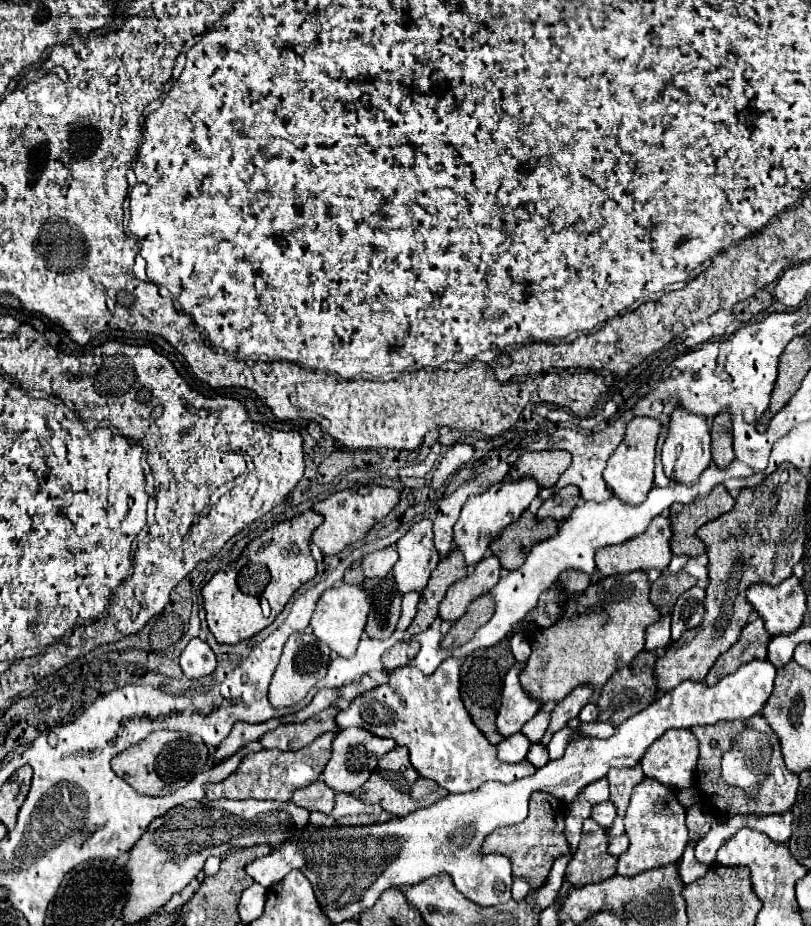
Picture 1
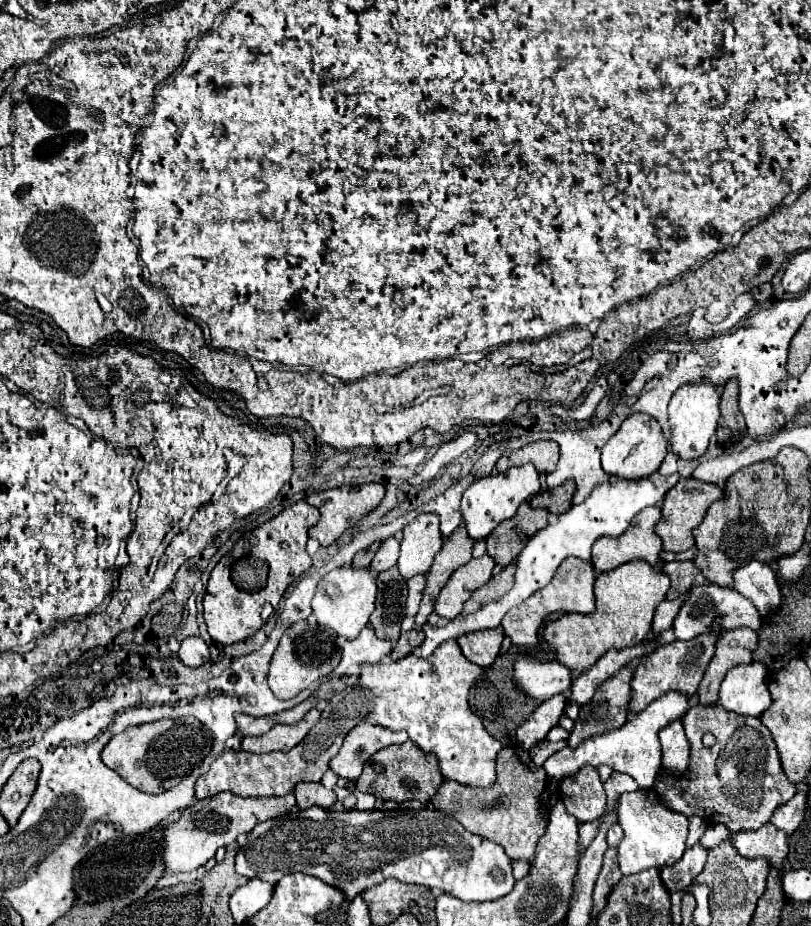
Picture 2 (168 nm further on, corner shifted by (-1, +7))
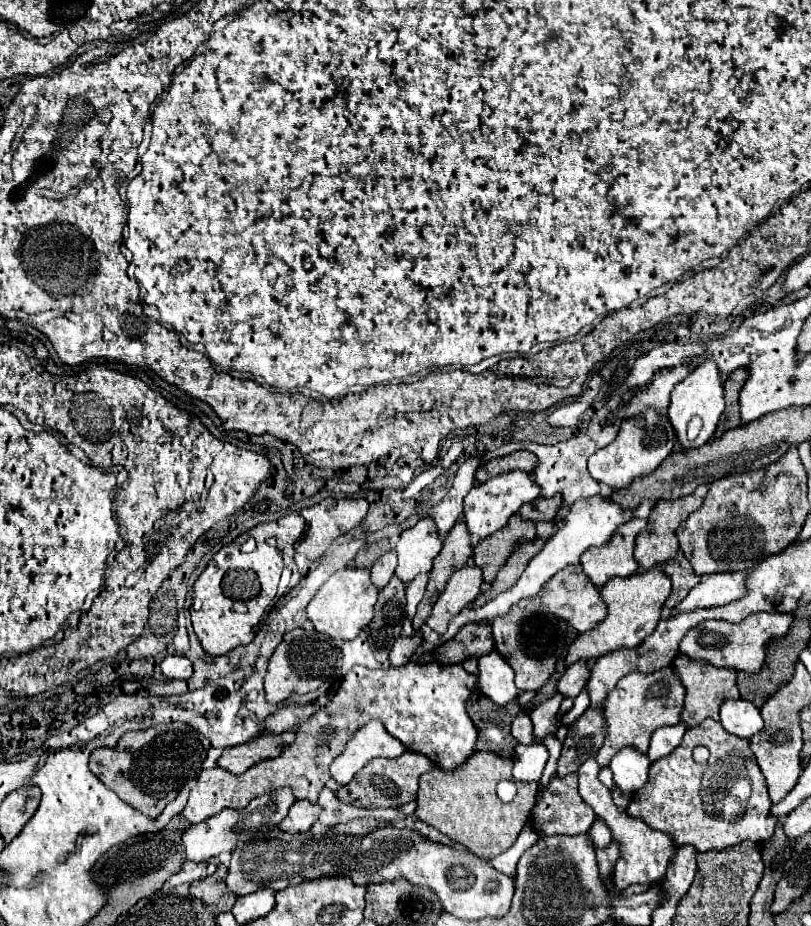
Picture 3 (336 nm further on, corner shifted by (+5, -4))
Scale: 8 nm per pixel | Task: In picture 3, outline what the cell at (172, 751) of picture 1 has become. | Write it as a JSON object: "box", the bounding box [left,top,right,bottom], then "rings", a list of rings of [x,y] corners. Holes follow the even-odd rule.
{"box":[90,722,210,818],"rings":[[[172,722],[146,730],[126,732],[114,748],[96,748],[90,756],[90,772],[114,790],[126,804],[150,818],[158,818],[188,780],[198,778],[206,760],[210,740],[194,728]]]}

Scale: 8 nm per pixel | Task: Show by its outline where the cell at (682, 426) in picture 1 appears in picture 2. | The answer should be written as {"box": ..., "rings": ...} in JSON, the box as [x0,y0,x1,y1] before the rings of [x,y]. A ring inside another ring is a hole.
{"box":[668,385,720,459],"rings":[[[684,385],[680,387],[668,405],[668,423],[670,423],[670,447],[680,459],[700,459],[712,435],[716,433],[716,423],[720,417],[718,403],[720,403],[720,391],[714,385]]]}

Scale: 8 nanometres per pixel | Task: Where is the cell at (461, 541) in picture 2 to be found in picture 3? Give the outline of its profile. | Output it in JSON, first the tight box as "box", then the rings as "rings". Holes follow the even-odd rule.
{"box":[412,520,472,630],"rings":[[[458,520],[454,524],[454,528],[448,532],[448,536],[444,538],[444,546],[442,546],[440,554],[434,560],[434,566],[430,570],[430,580],[428,580],[428,586],[426,586],[426,594],[424,594],[422,602],[418,604],[418,612],[412,620],[414,630],[420,630],[420,626],[430,616],[434,602],[444,592],[446,580],[458,568],[466,566],[466,560],[470,556],[472,556],[472,536],[470,536],[468,526],[464,524],[464,520]]]}

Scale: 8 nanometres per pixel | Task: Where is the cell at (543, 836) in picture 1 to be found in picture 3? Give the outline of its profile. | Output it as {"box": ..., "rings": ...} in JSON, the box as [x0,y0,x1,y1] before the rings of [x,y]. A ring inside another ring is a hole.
{"box":[416,752,538,860],"rings":[[[474,752],[454,772],[446,772],[434,766],[434,770],[420,776],[416,814],[422,822],[434,826],[452,842],[468,848],[484,860],[490,860],[516,842],[536,802],[538,790],[536,782],[516,782],[516,798],[504,804],[496,796],[496,784],[500,780],[512,780],[512,760],[492,752]]]}

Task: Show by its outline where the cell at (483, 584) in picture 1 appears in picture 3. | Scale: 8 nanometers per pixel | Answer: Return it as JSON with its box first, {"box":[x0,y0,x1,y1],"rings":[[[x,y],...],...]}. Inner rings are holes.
{"box":[426,566,482,634],"rings":[[[464,566],[464,568],[456,570],[450,576],[450,580],[446,582],[446,588],[440,594],[440,598],[436,600],[426,624],[434,632],[444,634],[452,616],[456,616],[466,604],[476,600],[476,596],[480,594],[480,584],[482,584],[480,568]]]}

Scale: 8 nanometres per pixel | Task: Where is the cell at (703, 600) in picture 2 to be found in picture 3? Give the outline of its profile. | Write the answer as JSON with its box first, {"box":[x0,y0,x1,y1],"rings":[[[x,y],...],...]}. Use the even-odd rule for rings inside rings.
{"box":[680,612,794,674],"rings":[[[762,612],[748,616],[746,620],[738,624],[730,624],[724,620],[708,620],[692,628],[680,642],[680,652],[692,660],[708,662],[716,668],[730,668],[736,672],[756,674],[760,672],[764,660],[766,660],[766,646],[774,640],[780,640],[786,636],[790,624],[794,620],[794,614],[782,614],[782,612]]]}

